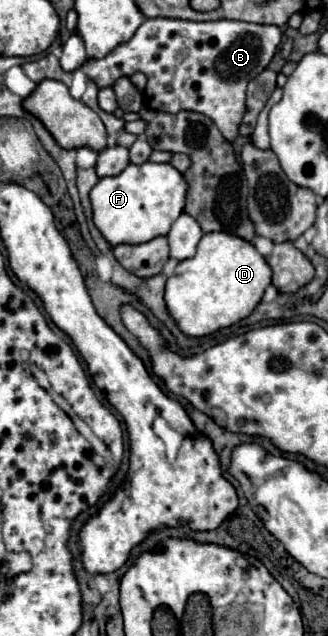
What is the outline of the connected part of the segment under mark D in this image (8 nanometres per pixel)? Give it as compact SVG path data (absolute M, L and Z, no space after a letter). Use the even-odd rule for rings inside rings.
M209 232L197 244L197 254L179 262L175 274L167 278L165 302L169 314L175 318L177 326L189 336L207 336L219 328L227 328L241 318L249 316L261 302L265 288L271 284L271 268L265 258L255 250L255 246L239 236L227 232Z

